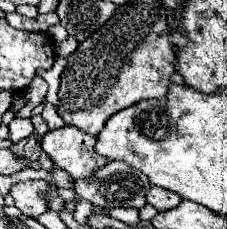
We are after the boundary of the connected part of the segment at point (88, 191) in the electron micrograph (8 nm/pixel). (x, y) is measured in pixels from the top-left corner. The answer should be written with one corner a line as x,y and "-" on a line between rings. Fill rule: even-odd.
108,161
92,177
74,183
78,197
88,199
92,205
112,207
144,207
150,181
138,169
122,161

